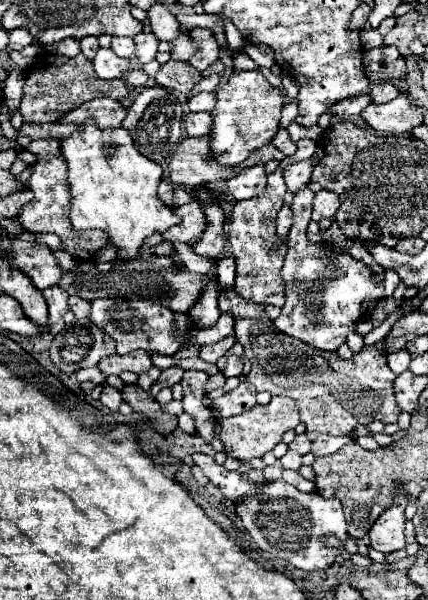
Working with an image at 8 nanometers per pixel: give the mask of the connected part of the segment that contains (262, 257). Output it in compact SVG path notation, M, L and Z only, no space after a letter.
M301 139L297 142L297 151L280 161L278 169L267 176L267 185L264 192L255 200L243 200L233 206L231 218L227 220L227 232L229 232L229 246L231 254L237 262L237 278L233 284L233 290L255 304L273 304L283 306L283 280L279 276L283 258L287 252L287 244L279 240L275 232L275 218L279 208L283 206L283 197L287 192L287 186L283 177L283 169L286 165L310 159L317 149L317 142L311 139Z

